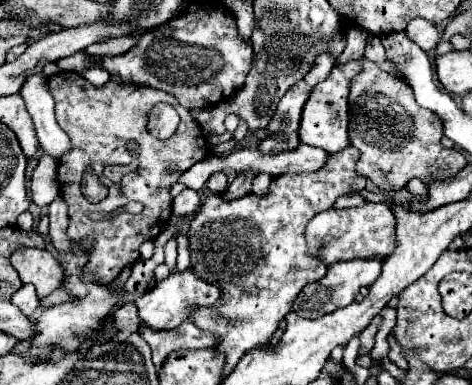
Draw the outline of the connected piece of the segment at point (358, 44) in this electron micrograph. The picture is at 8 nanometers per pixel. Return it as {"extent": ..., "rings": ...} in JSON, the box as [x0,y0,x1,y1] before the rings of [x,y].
{"extent":[337,26,368,64],"rings":[[[358,26],[351,27],[346,33],[346,41],[349,41],[344,50],[337,58],[339,64],[345,64],[348,60],[358,60],[364,55],[368,32]]]}

